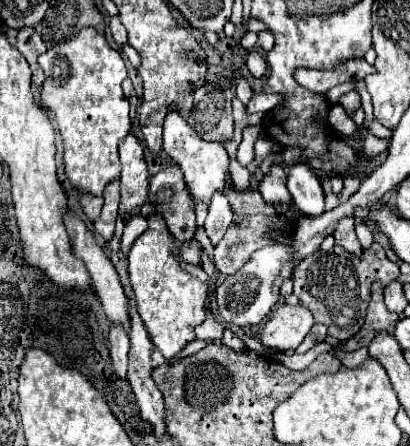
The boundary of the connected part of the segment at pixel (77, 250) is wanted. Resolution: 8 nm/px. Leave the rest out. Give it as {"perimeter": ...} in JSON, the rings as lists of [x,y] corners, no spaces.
{"perimeter":[[[71,210],[65,212],[63,220],[65,220],[65,228],[67,228],[67,234],[69,234],[69,240],[71,240],[71,246],[73,246],[73,254],[85,262],[85,266],[87,266],[87,270],[91,274],[95,292],[97,292],[97,296],[99,296],[99,300],[103,304],[103,310],[105,310],[107,318],[113,324],[117,324],[117,326],[129,328],[129,324],[131,324],[131,318],[129,318],[129,302],[127,302],[127,296],[123,292],[123,286],[119,282],[119,274],[117,274],[113,262],[105,256],[105,252],[101,250],[101,246],[97,244],[95,236],[93,236],[93,232],[85,226],[83,220],[79,220]]]}

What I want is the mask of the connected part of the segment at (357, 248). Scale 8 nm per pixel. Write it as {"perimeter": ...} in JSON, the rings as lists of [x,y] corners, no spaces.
{"perimeter":[[[347,216],[345,220],[341,220],[341,224],[337,226],[337,230],[335,230],[333,236],[335,236],[335,242],[337,242],[345,252],[349,252],[349,254],[353,254],[353,256],[357,256],[357,258],[363,256],[363,248],[361,248],[361,244],[359,244],[357,236],[355,236],[355,220],[353,220],[353,216]]]}

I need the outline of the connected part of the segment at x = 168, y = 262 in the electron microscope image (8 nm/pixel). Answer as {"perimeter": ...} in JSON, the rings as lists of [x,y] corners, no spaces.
{"perimeter":[[[153,214],[147,216],[149,228],[133,242],[129,260],[129,282],[135,294],[137,312],[149,330],[151,342],[161,350],[165,360],[173,360],[189,342],[193,342],[195,326],[206,319],[206,298],[209,276],[201,266],[181,260],[179,242],[169,236],[165,222]]]}

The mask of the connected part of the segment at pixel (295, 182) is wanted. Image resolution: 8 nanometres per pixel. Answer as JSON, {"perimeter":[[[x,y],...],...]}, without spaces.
{"perimeter":[[[295,164],[289,168],[287,188],[293,196],[295,208],[305,216],[321,216],[325,212],[325,194],[321,180],[311,172],[307,164]]]}

